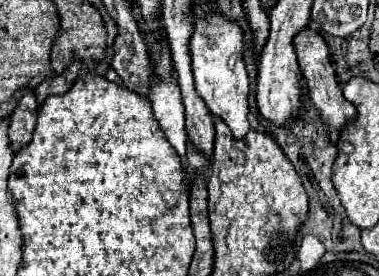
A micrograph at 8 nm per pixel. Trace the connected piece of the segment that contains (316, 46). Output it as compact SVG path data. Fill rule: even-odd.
M305 27L301 29L295 37L293 37L293 45L295 45L295 53L299 57L299 67L301 67L301 73L303 77L307 79L307 85L309 85L309 97L313 101L313 105L317 107L317 111L321 113L321 119L329 125L329 131L341 131L341 127L355 117L355 107L353 103L349 103L343 93L341 93L341 87L339 87L339 81L335 77L335 69L329 61L329 49L327 49L327 43L325 39Z

